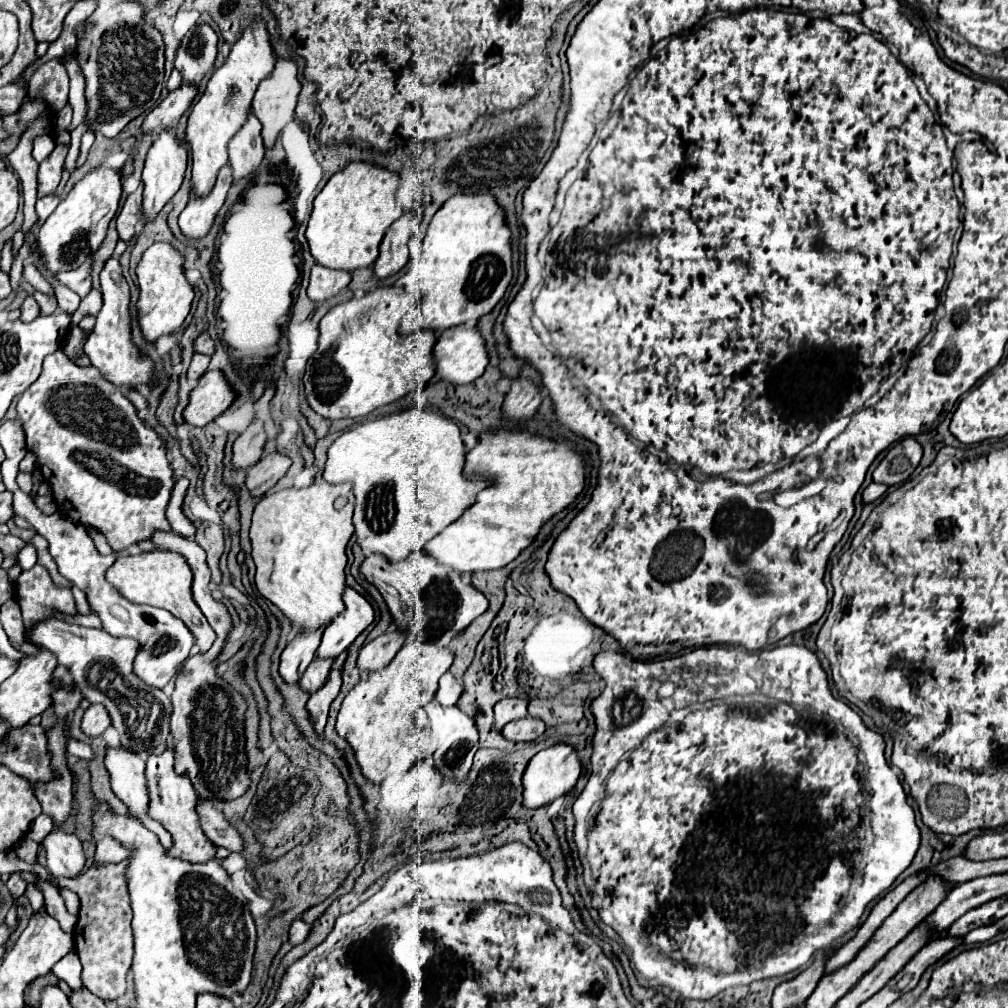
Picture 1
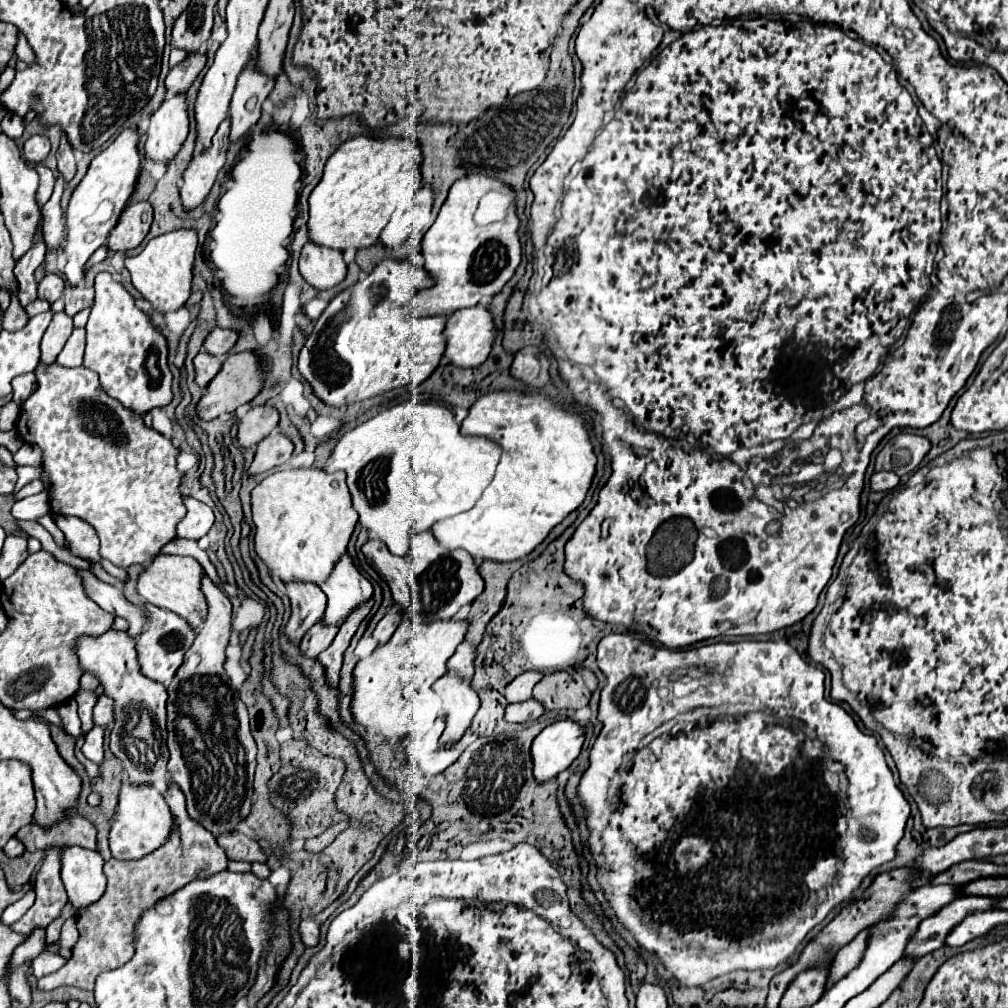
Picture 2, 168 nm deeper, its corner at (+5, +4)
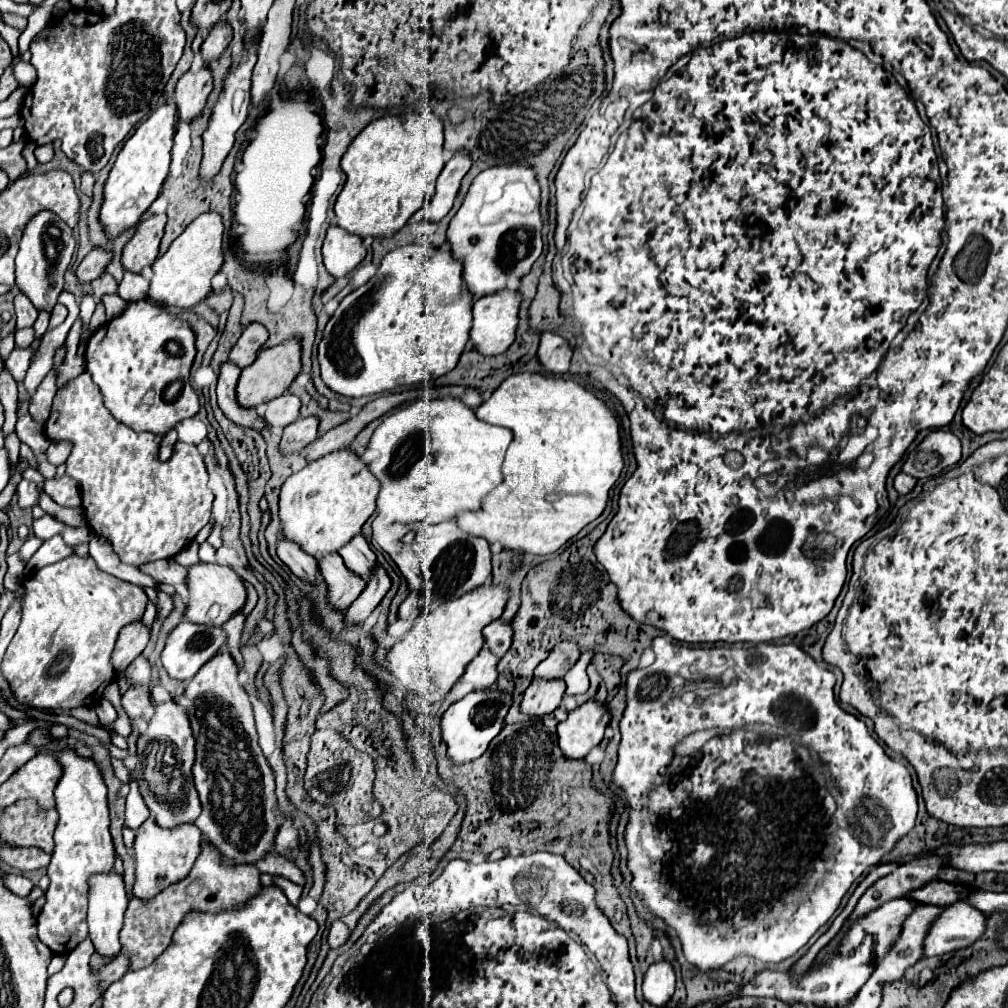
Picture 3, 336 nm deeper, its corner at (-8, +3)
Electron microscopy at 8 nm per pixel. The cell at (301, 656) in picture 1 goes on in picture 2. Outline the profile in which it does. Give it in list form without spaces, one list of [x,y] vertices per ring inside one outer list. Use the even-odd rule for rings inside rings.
[[[287,584],[287,596],[291,600],[291,618],[285,626],[285,634],[289,644],[299,644],[303,636],[317,622],[323,620],[323,612],[327,608],[327,600],[321,588],[313,584]]]

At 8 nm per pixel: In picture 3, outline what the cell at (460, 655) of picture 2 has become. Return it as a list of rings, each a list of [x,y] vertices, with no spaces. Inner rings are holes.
[[[504,619],[492,621],[488,627],[484,627],[484,637],[486,637],[484,645],[488,645],[488,649],[502,657],[512,645],[512,621]]]

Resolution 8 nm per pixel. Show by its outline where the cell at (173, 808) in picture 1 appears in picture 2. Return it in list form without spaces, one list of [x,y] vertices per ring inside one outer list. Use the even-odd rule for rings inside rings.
[[[169,784],[163,790],[163,798],[171,808],[175,826],[167,842],[139,860],[111,858],[103,864],[107,888],[95,904],[79,908],[79,914],[75,916],[79,940],[73,946],[69,962],[59,972],[43,976],[37,982],[37,990],[55,990],[59,986],[79,986],[93,990],[101,972],[115,970],[131,960],[131,928],[135,926],[135,916],[139,916],[139,908],[143,908],[143,904],[155,904],[155,900],[161,900],[161,896],[167,896],[167,892],[175,892],[175,888],[181,888],[195,876],[211,876],[227,868],[227,856],[217,844],[215,836],[187,814],[185,796],[179,786]]]

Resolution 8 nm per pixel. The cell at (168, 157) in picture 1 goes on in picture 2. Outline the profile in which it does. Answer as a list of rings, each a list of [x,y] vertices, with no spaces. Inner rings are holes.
[[[185,94],[169,96],[151,116],[145,140],[145,158],[165,168],[181,150],[189,132]]]

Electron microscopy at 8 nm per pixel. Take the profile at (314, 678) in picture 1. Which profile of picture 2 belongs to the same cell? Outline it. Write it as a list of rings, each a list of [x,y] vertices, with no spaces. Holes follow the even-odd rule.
[[[319,622],[315,628],[311,628],[311,632],[307,632],[305,640],[299,644],[301,654],[305,658],[315,660],[333,642],[335,634],[337,634],[337,628],[323,628],[323,624]]]

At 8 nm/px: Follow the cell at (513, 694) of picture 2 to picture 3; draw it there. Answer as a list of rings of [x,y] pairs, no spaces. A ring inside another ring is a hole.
[[[560,641],[548,655],[548,659],[544,659],[544,663],[540,663],[536,667],[536,675],[538,677],[564,677],[564,673],[578,661],[580,657],[580,649],[576,641]]]

